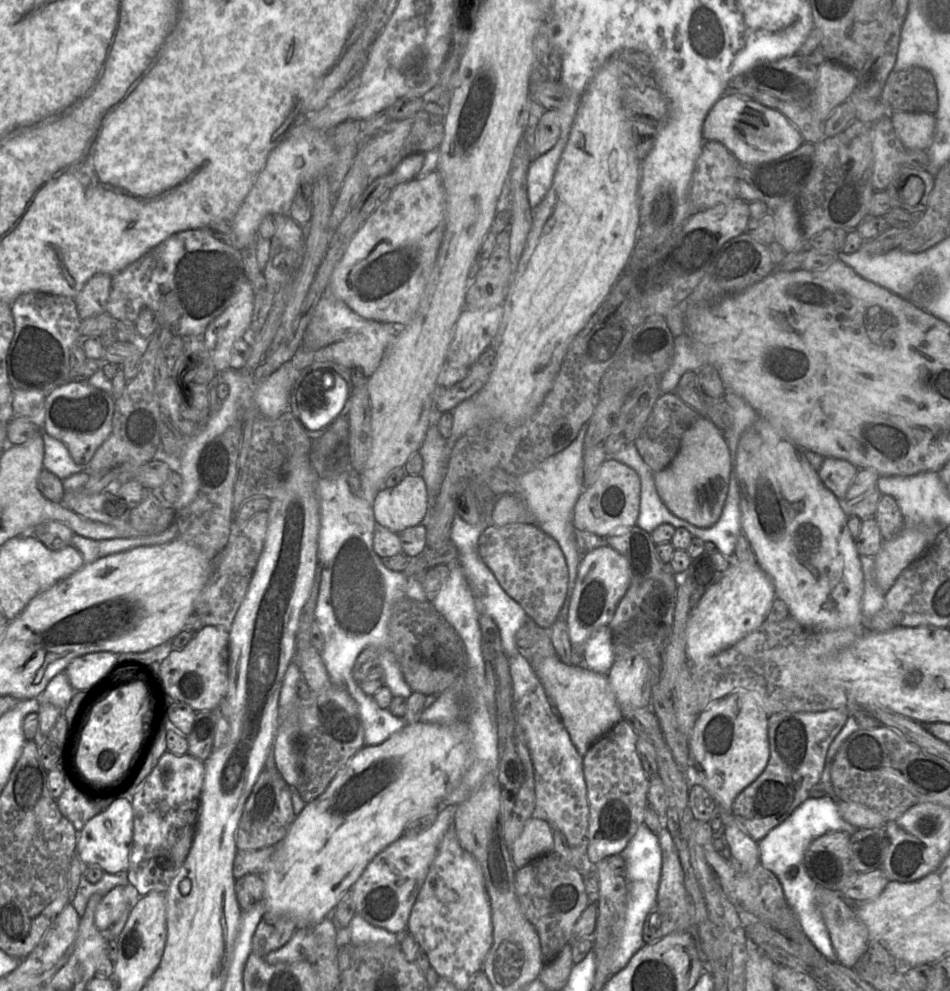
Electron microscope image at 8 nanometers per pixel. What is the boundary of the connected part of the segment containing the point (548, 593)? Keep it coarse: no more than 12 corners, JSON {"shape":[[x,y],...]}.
{"shape":[[536,523],[489,525],[479,554],[504,591],[549,629],[565,556]]}

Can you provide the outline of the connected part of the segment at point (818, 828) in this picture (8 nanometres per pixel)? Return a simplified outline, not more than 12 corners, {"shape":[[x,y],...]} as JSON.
{"shape":[[830,796],[809,797],[758,842],[806,937],[838,962],[803,859],[829,832],[853,835]]}

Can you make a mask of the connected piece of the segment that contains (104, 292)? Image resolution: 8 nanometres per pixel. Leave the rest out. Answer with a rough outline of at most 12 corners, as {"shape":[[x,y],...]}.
{"shape":[[112,275],[92,276],[74,297],[82,320],[106,313]]}

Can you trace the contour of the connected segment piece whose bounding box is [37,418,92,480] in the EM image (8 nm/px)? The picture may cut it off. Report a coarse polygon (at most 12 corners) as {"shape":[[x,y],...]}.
{"shape":[[40,429],[44,443],[43,468],[61,480],[84,470],[66,446]]}

